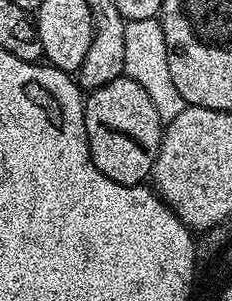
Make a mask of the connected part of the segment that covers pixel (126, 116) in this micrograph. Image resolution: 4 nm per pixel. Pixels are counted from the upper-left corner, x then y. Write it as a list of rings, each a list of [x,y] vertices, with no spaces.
[[[118,75],[109,85],[94,88],[86,96],[83,112],[89,153],[95,168],[122,187],[140,186],[155,168],[165,126],[158,119],[145,89],[128,75]]]

